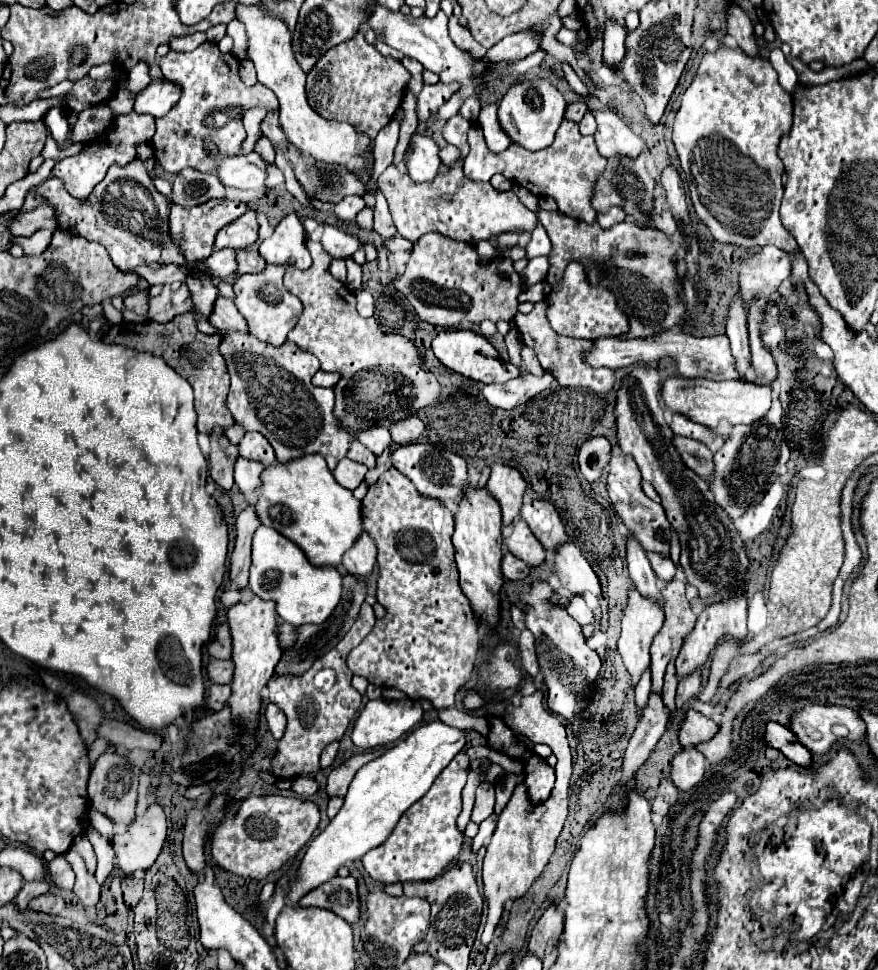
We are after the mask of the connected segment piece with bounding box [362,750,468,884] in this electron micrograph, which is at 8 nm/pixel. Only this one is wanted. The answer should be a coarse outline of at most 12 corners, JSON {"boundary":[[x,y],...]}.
{"boundary":[[458,752],[382,846],[370,878],[432,880],[460,854],[468,754]]}

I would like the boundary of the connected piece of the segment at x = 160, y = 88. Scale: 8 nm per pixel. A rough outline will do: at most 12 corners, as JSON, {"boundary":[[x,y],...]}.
{"boundary":[[172,80],[150,82],[138,92],[134,112],[158,118],[178,102]]}

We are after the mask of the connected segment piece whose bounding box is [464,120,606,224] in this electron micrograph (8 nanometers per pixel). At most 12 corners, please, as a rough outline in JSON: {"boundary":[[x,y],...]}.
{"boundary":[[562,120],[552,146],[490,152],[470,126],[468,178],[494,174],[596,222],[590,198],[606,168],[592,136]]}

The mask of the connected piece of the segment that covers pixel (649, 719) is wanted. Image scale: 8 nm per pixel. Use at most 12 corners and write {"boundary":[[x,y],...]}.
{"boundary":[[650,690],[624,754],[622,782],[650,756],[668,722],[662,694]]}

